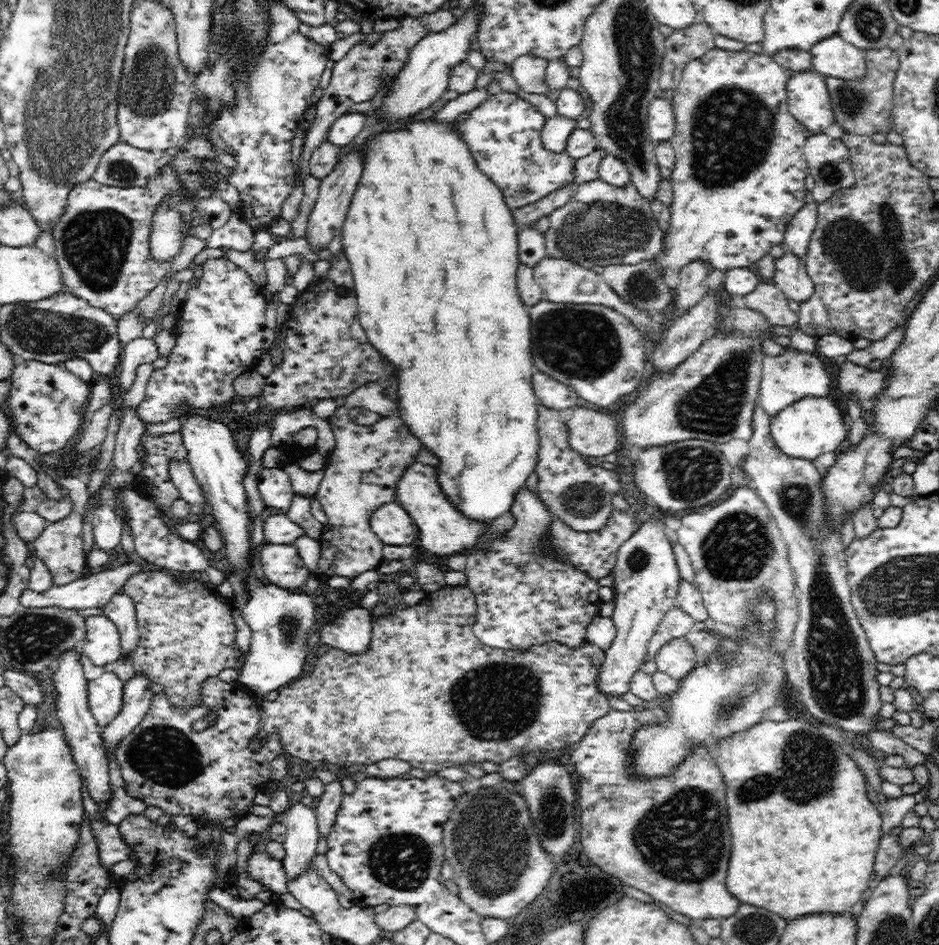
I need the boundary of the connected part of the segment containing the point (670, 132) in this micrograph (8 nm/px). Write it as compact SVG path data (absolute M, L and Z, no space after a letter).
M656 97L648 105L648 127L651 138L657 143L675 136L675 114L671 100Z

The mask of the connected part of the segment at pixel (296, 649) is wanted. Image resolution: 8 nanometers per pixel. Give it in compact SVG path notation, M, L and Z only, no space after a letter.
M248 570L246 586L248 586L248 602L243 606L244 620L252 629L251 643L244 657L243 666L239 672L238 681L254 694L264 695L282 686L290 685L300 679L306 660L306 642L308 632L317 622L317 608L314 606L309 592L303 590L300 594L292 594L292 590L281 588L280 585L262 583L252 570Z

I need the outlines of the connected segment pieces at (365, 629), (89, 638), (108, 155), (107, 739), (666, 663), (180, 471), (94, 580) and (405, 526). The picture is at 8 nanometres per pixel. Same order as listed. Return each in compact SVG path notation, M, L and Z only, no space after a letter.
M363 605L342 612L344 612L344 614L339 618L336 618L336 620L332 620L332 622L330 620L322 622L315 634L321 642L329 644L329 646L337 648L337 650L346 652L350 655L366 653L368 648L370 648L370 640L372 638L372 617L369 610L366 610Z
M102 614L85 618L86 637L80 642L80 652L95 666L110 666L121 655L119 629Z
M120 141L99 158L93 180L108 187L146 187L158 174L158 156L157 152Z
M135 672L135 675L124 683L122 708L115 720L102 728L104 747L114 750L133 728L140 725L152 702L152 683L150 677L140 672Z
M686 637L673 638L666 642L659 654L653 659L658 671L666 672L674 680L682 680L697 668L696 652Z
M170 460L168 463L170 463L168 466L170 478L174 486L178 488L180 498L190 504L191 514L196 514L196 516L204 514L203 490L200 488L200 483L196 480L188 460Z
M126 562L114 569L106 569L99 573L91 573L73 580L64 586L52 585L50 590L46 592L35 592L34 590L24 590L20 596L19 604L25 608L47 608L56 606L69 610L85 610L85 609L103 609L116 593L123 589L125 582L136 573L142 571L141 564L138 562Z
M398 502L382 504L374 510L369 525L385 545L408 546L417 540L417 526Z

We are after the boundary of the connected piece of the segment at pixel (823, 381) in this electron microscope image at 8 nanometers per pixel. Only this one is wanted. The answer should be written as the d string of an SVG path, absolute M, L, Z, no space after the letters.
M786 347L778 356L766 355L762 361L762 374L758 404L764 411L773 417L777 412L794 404L796 400L813 396L813 398L825 398L830 394L832 377L826 372L824 362L814 356L814 353L799 352Z

